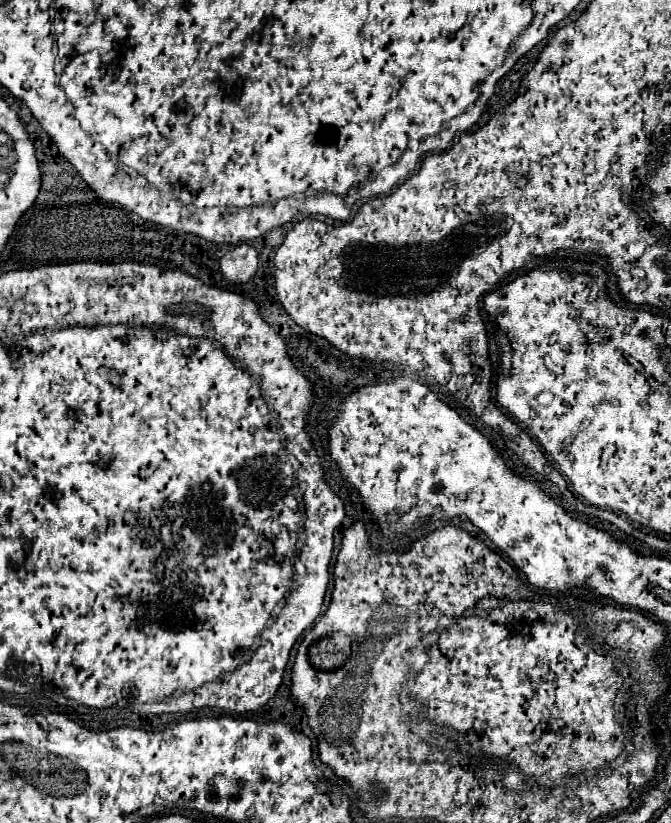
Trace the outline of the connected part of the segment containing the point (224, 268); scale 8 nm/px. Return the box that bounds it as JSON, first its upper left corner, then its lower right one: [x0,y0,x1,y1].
[220,244,258,282]

